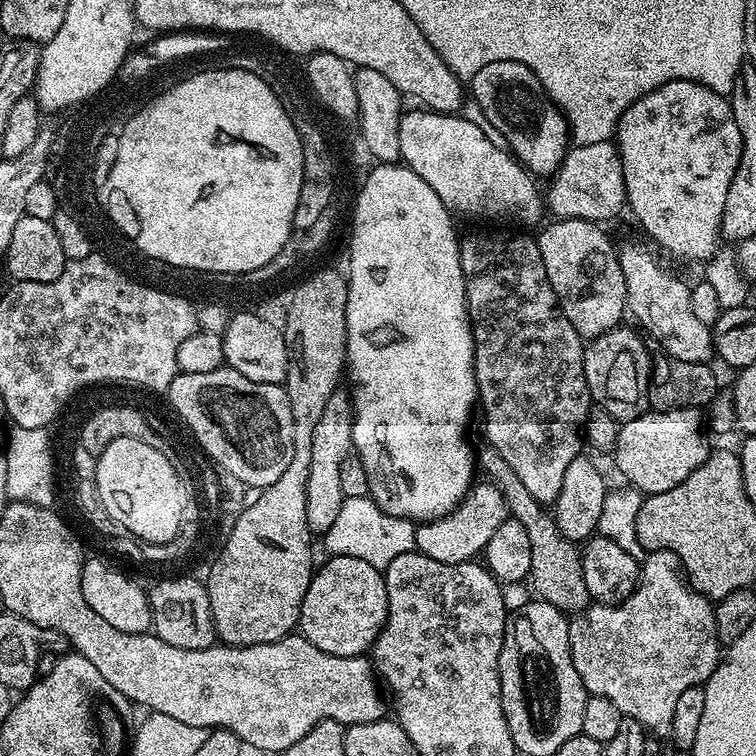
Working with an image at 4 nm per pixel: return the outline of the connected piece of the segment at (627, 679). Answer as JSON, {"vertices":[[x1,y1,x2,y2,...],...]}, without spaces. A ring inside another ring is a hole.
{"vertices":[[660,548,657,552,648,552,644,556,640,564,640,579,636,589,620,604,589,603,585,611,577,612,569,619,568,633,570,634,570,654,574,658,574,670,578,670,578,678,582,678,589,696,610,698,610,702,614,702,614,706,618,706,621,717,636,720,639,724,643,724,651,735,653,732,654,735,664,736,664,738,671,737,674,706,678,706,678,698,682,698,682,694,686,690,707,684,708,679,716,671,717,664,722,660,722,645,716,636,716,609,713,601,689,588,688,581,680,567,678,554,674,554,668,548]]}

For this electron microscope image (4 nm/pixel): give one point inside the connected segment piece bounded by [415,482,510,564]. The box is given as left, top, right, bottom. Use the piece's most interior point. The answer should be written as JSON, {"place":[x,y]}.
{"place":[459,537]}

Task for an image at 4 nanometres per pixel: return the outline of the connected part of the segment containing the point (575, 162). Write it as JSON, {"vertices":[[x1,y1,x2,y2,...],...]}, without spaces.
{"vertices":[[612,140,569,147,560,167,552,173,547,184,546,208,556,218,605,222,625,211,628,203,620,149]]}

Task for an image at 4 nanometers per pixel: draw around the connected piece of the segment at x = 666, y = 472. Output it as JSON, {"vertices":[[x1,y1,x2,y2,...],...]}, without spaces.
{"vertices":[[695,408,665,412,649,410,638,418,623,421,614,459,617,470,628,479,625,481,644,494,674,490,674,486,686,482,686,478,690,478,698,466,707,462,710,455,710,436,700,415]]}

